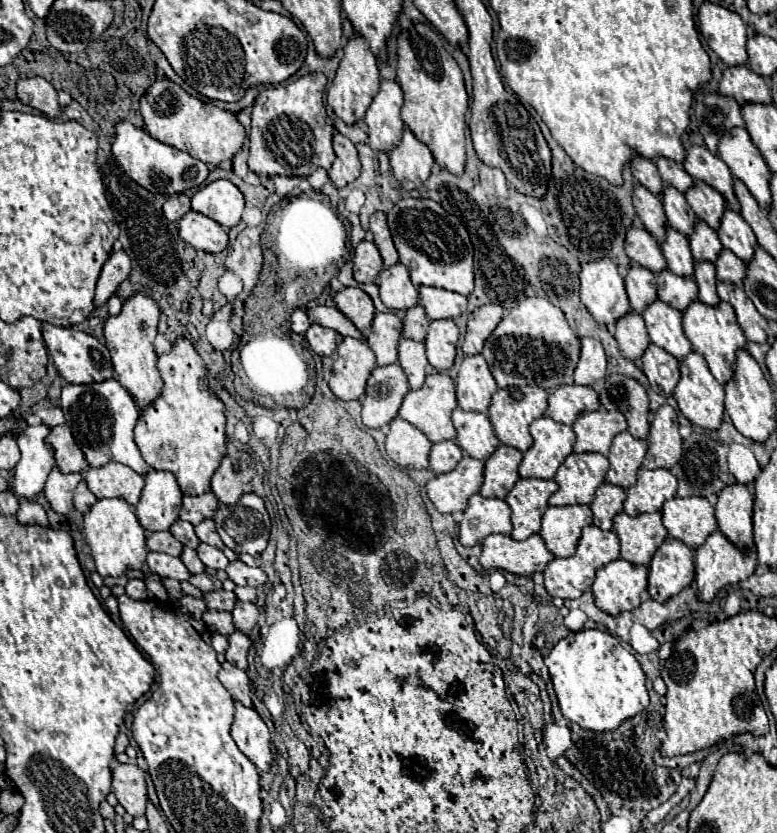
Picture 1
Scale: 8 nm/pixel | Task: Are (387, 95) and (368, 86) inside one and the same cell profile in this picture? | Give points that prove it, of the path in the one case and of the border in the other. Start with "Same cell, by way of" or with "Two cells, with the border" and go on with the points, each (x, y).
Two cells, with the border (362, 124), (362, 122), (365, 120), (366, 112), (368, 111), (368, 108), (370, 107), (372, 100), (376, 97), (378, 90), (380, 90), (381, 80)

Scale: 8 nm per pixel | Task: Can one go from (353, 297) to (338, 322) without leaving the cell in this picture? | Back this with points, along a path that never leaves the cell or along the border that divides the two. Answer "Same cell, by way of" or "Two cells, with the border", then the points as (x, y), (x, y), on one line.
Two cells, with the border (336, 307), (360, 330), (363, 338)

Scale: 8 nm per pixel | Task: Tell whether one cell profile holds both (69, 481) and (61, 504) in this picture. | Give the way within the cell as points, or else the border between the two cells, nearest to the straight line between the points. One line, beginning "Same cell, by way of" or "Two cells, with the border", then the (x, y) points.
Same cell, by way of (56, 488)

